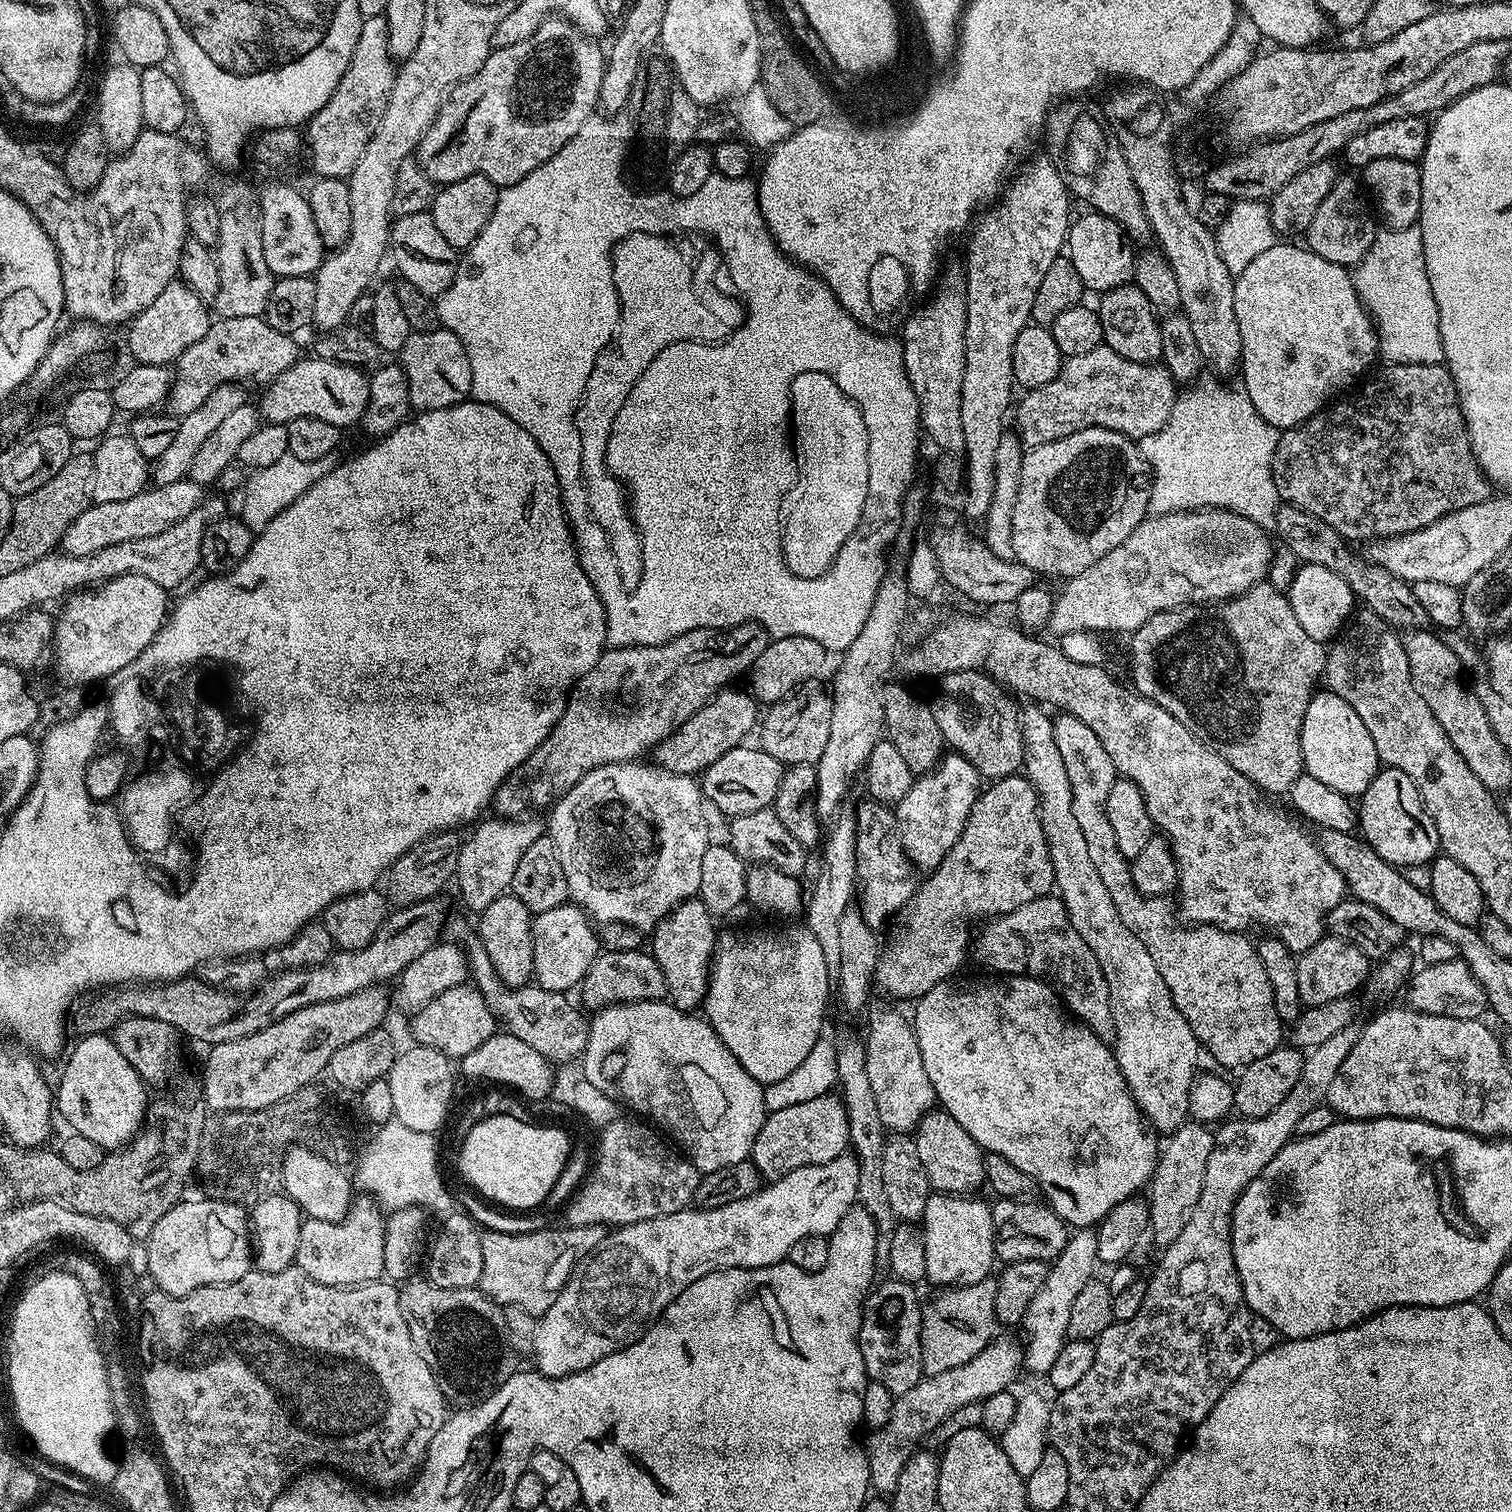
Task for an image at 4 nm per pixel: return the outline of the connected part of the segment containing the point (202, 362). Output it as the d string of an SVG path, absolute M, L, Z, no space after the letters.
M263 316L213 319L204 337L175 360L172 389L166 401L167 411L177 418L190 414L223 384L244 380L253 380L259 386L271 384L277 376L296 364L298 353L294 341L292 336L270 327Z

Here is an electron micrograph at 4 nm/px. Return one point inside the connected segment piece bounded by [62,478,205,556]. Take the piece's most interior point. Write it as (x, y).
(155, 509)

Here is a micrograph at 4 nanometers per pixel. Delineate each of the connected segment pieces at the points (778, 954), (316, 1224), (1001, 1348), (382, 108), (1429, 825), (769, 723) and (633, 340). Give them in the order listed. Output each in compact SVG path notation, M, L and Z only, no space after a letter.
M807 927L752 928L749 932L721 931L718 936L718 947L712 957L708 973L708 992L704 996L702 1012L712 1029L718 1034L718 1038L722 1038L722 1042L730 1050L730 1054L734 1054L734 1058L738 1058L738 1062L742 1062L746 1074L750 1074L750 1078L767 1086L786 1078L788 1074L794 1074L794 1070L798 1070L798 1066L802 1066L806 1054L810 1054L810 1050L814 1050L814 1046L822 1038L823 1032L820 1031L824 1028L824 1011L828 1008L828 992L830 996L830 969L822 954L822 946L818 946L818 938L814 938L814 934L808 931Z
M360 1194L352 1201L352 1206L344 1219L340 1223L322 1222L321 1220L305 1219L300 1226L298 1234L298 1254L296 1255L295 1267L303 1270L310 1278L314 1278L314 1282L322 1282L326 1286L338 1286L339 1288L352 1288L355 1284L373 1284L376 1280L384 1276L384 1227L386 1225L386 1216L381 1207L370 1196Z
M997 1335L992 1343L986 1346L986 1350L982 1350L982 1354L978 1354L978 1358L972 1358L970 1362L966 1362L966 1366L958 1366L954 1370L945 1370L943 1374L934 1374L933 1376L925 1376L918 1382L918 1386L906 1390L906 1394L895 1397L892 1401L892 1409L890 1410L890 1422L886 1422L886 1426L871 1429L867 1434L868 1444L866 1440L866 1451L868 1454L868 1465L870 1466L870 1488L876 1494L891 1494L898 1486L898 1474L902 1474L902 1466L906 1466L909 1456L917 1451L919 1442L923 1436L928 1436L931 1432L935 1433L944 1421L949 1420L955 1414L957 1408L968 1406L970 1404L980 1404L986 1398L990 1398L990 1394L998 1394L999 1392L1011 1389L1012 1379L1019 1372L1022 1372L1024 1362L1024 1349L1021 1341L1016 1340L1012 1336Z
M383 16L367 17L360 25L358 46L354 46L352 61L346 74L342 74L342 82L338 82L326 106L306 125L306 156L312 159L317 177L347 178L354 166L358 166L358 158L362 158L374 130L378 130L378 122L382 122L382 114L386 114L397 71L397 61L388 51L388 23Z
M1381 767L1374 782L1364 791L1358 800L1358 832L1365 844L1369 844L1387 862L1399 870L1413 868L1415 864L1428 864L1436 859L1441 851L1438 830L1418 794L1418 786L1402 770Z
M819 679L811 680L796 689L795 692L771 705L768 712L763 713L758 724L758 747L770 758L778 758L782 765L816 764L822 758L822 750L826 750L826 742L830 739L830 716L832 714L832 698L827 687L820 685Z
M628 235L626 239L622 239L612 251L610 260L610 271L612 273L612 281L615 283L616 293L619 294L621 306L621 321L618 325L619 339L626 342L619 342L615 345L617 356L613 356L612 351L606 350L596 360L595 368L591 371L590 378L587 380L587 389L584 392L584 398L576 408L576 429L578 430L578 438L582 442L582 478L586 482L586 494L590 498L590 510L592 517L598 522L598 526L602 526L602 530L606 530L606 538L610 538L610 550L614 550L614 558L618 562L618 575L622 577L622 586L627 592L633 592L638 586L638 582L642 582L642 542L639 538L639 530L637 530L633 519L630 515L629 501L626 499L626 491L612 473L609 472L606 460L607 451L612 448L612 436L616 436L616 420L620 420L620 412L624 412L624 408L628 408L628 400L632 400L632 396L636 396L636 388L640 388L640 380L644 380L644 376L648 376L648 368L652 368L652 364L656 364L656 360L660 360L660 356L664 356L664 352L668 352L668 348L685 348L688 343L720 343L720 332L724 332L724 328L720 328L720 320L716 320L716 316L708 316L708 312L704 312L704 308L700 308L700 304L696 304L696 300L692 300L692 292L688 292L688 272L684 272L684 297L668 296L666 288L664 288L664 280L658 278L658 242L646 236Z

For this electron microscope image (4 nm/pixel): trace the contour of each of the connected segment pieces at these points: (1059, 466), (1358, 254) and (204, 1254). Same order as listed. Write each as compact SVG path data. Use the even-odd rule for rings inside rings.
M1087 428L1078 430L1078 434L1070 434L1066 438L1058 438L1054 442L1046 442L1042 446L1025 451L1024 461L1022 462L1022 474L1020 475L1020 485L1018 486L1018 498L1014 502L1014 554L1016 560L1021 564L1030 566L1041 577L1044 576L1064 576L1071 578L1090 570L1098 558L1106 558L1114 546L1126 542L1130 534L1140 525L1149 515L1148 503L1152 497L1152 470L1144 461L1144 455L1140 453L1137 441L1130 439L1128 436L1118 434L1114 430L1105 428Z
M1341 175L1330 194L1322 198L1322 206L1318 206L1310 222L1306 233L1306 246L1314 254L1326 258L1326 262L1355 266L1376 241L1378 227L1372 221L1372 216L1374 217L1374 212L1362 191L1361 181L1357 177L1355 180L1352 176Z
M181 1199L162 1218L158 1218L154 1230L146 1241L146 1251L149 1256L149 1268L147 1275L152 1278L159 1291L171 1296L185 1296L202 1286L214 1286L215 1284L229 1284L238 1282L246 1273L254 1268L254 1248L250 1243L250 1216L239 1204L231 1204L225 1200Z

